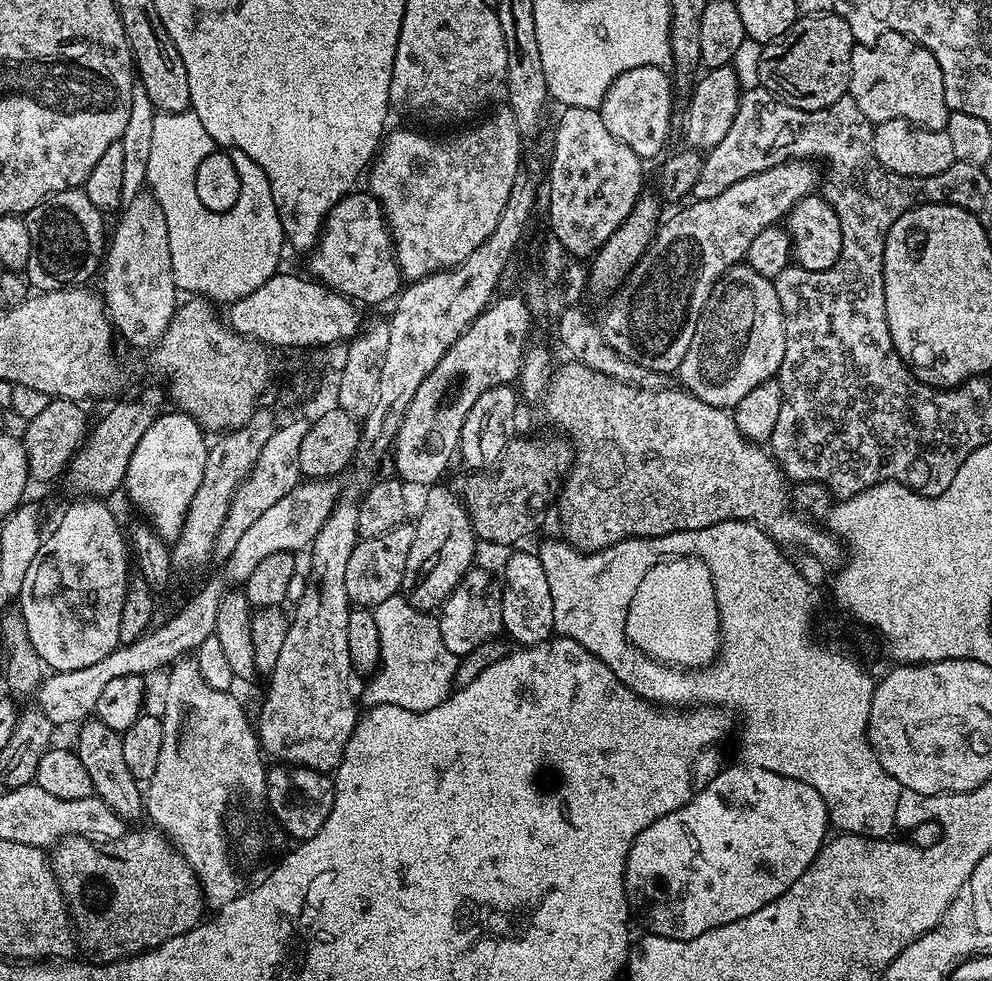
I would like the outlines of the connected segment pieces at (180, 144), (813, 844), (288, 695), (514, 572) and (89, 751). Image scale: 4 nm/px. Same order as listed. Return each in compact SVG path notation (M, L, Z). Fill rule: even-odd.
M194 111L186 112L157 112L154 118L154 130L152 132L150 145L150 166L146 166L148 175L147 187L150 189L152 197L162 208L162 214L166 216L166 230L170 238L170 266L174 274L174 282L177 289L184 294L197 294L199 297L207 298L213 302L231 302L238 298L246 298L246 294L254 294L262 282L266 282L270 277L277 275L280 264L280 251L285 251L286 241L282 222L278 210L274 206L274 198L270 194L270 182L266 174L255 162L242 150L237 148L225 148L214 142L210 134L206 134L206 126L198 122L198 114Z
M736 762L733 768L728 767L721 767L720 773L686 806L682 806L678 810L658 818L658 822L646 826L646 830L642 830L642 834L638 834L638 838L630 846L630 854L624 871L628 902L635 911L637 908L644 915L644 924L648 927L645 929L651 935L664 936L667 940L698 938L712 928L726 926L730 922L738 922L738 918L746 918L750 914L754 914L754 910L762 910L762 906L766 906L782 894L786 894L786 890L790 890L790 886L794 886L794 882L798 882L798 878L802 878L802 874L810 866L810 862L814 862L814 858L826 843L826 837L830 832L828 807L822 794L818 794L818 790L814 790L814 786L806 786L806 782L798 782L794 778L786 778L782 774L774 774L770 770L762 770L753 764Z
M346 498L341 499L312 542L312 585L297 602L292 616L290 612L282 646L274 652L276 661L272 664L272 677L268 680L268 694L260 704L260 713L254 716L254 727L260 738L261 749L265 757L273 761L332 774L342 762L346 742L350 742L350 734L358 719L358 700L354 692L352 696L352 688L348 685L348 679L354 676L354 669L350 658L347 626L354 608L348 603L346 594L346 562L350 562L350 554L357 539L356 504Z
M535 551L516 552L504 564L504 589L499 589L501 602L503 631L507 639L520 646L540 644L543 640L551 640L556 627L554 626L554 601L550 599L550 582L546 582L546 570L542 570L542 562Z
M97 720L83 723L79 730L78 742L74 745L74 751L90 775L93 793L106 802L108 808L126 822L132 822L139 815L142 816L144 812L142 788L126 765L121 735Z

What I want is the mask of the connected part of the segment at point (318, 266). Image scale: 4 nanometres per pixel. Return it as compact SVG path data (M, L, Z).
M367 190L349 192L329 210L327 216L324 217L324 227L320 230L316 247L307 253L306 259L308 259L309 270L313 272L309 273L319 283L361 305L384 304L388 299L389 303L402 288L400 267L396 261L396 250L392 246L388 224L384 221L384 211L380 209L380 203L373 198L372 193Z

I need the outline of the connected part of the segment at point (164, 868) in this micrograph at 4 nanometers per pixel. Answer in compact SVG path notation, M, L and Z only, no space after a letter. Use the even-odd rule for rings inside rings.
M147 826L141 832L125 831L122 838L117 840L90 840L87 836L66 836L59 844L55 845L50 852L52 872L56 876L58 886L64 895L64 901L68 907L68 913L72 919L72 926L78 941L79 951L85 952L87 959L101 964L112 964L116 960L127 960L129 956L140 956L143 952L149 952L151 948L162 946L162 942L170 942L170 938L178 938L178 934L186 934L191 928L196 927L205 919L206 901L204 891L200 889L198 878L194 870L186 862L186 858L173 846L172 841L163 832L155 827Z

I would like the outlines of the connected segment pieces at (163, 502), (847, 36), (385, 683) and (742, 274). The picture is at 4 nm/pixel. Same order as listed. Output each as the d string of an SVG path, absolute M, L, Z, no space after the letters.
M179 410L171 411L165 411L157 416L150 430L142 434L142 442L134 446L134 454L128 463L122 488L123 491L128 491L129 498L148 515L145 516L147 523L156 529L157 534L164 540L174 542L182 530L182 522L186 518L194 493L198 491L198 486L202 482L202 470L206 470L206 458L210 444L207 439L204 441L205 429L201 428L196 419Z
M835 14L801 15L778 38L758 52L758 80L777 100L807 112L822 110L848 92L854 37L846 21Z
M401 593L386 598L372 611L380 640L380 662L370 684L359 693L361 707L367 710L376 705L394 705L422 713L448 699L460 658L446 648L437 619L412 608Z
M741 262L727 268L710 290L678 377L684 383L681 385L702 402L731 410L754 386L779 373L785 350L784 315L775 283Z

